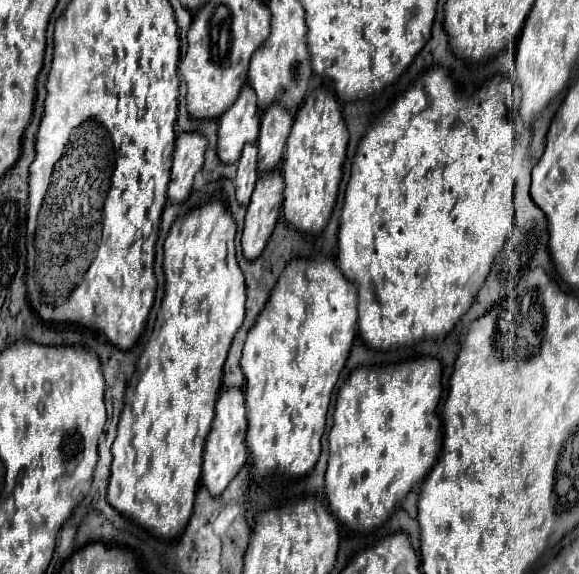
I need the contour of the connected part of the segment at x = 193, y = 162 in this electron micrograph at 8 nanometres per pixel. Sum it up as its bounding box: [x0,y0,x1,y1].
[168,133,206,203]

